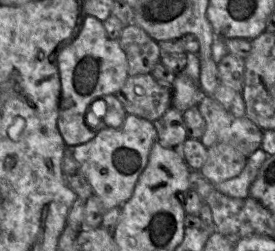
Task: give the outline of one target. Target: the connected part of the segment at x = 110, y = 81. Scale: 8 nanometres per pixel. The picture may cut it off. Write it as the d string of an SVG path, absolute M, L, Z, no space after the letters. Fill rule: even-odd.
M85 16L79 33L58 54L57 66L61 83L57 127L65 145L74 147L90 141L98 132L89 126L86 113L93 101L122 88L129 77L128 64L118 39L109 39L97 18Z

